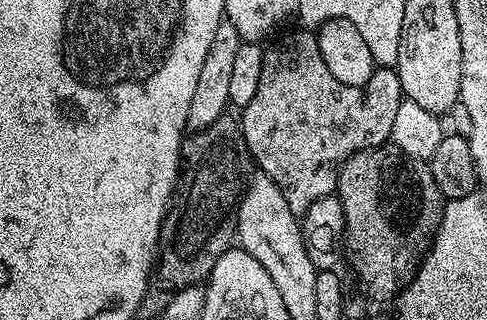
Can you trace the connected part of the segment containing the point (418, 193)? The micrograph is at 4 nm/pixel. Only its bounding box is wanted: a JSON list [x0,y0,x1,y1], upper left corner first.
[337,143,445,302]

